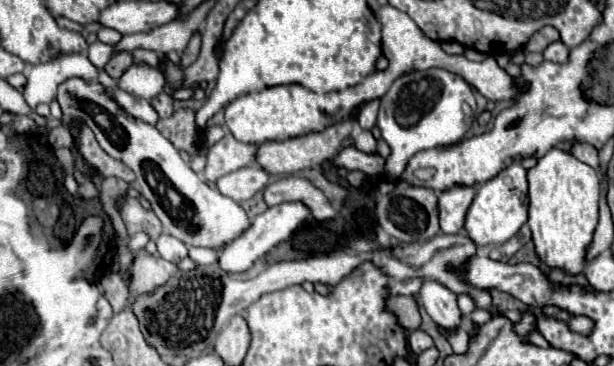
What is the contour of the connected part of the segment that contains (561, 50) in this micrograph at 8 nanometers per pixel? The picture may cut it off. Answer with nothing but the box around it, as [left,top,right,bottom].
[542,41,568,63]

